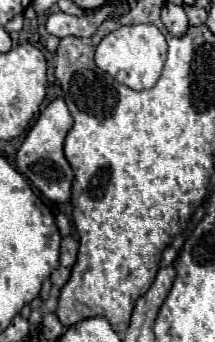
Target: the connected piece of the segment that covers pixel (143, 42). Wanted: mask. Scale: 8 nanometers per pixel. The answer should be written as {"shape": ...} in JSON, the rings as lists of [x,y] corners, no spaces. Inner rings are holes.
{"shape":[[[131,27],[111,31],[107,37],[103,37],[103,41],[97,45],[95,51],[95,65],[103,73],[111,75],[117,83],[135,91],[151,89],[157,83],[165,59],[167,59],[167,41],[157,27]]]}

